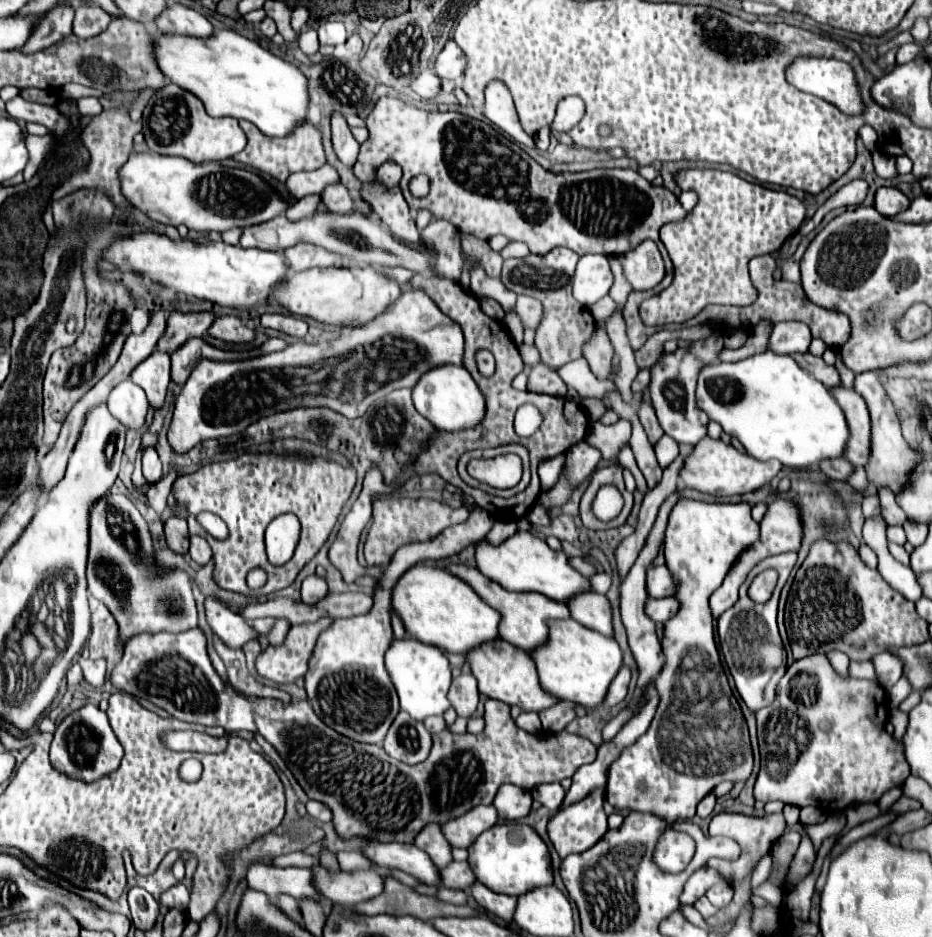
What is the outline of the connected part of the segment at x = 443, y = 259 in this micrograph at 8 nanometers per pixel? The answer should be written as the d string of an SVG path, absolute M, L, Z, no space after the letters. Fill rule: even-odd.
M433 220L423 232L421 240L425 240L429 246L437 250L437 256L433 258L435 268L449 280L459 282L461 270L463 270L463 258L461 258L461 244L459 244L459 232L443 222Z

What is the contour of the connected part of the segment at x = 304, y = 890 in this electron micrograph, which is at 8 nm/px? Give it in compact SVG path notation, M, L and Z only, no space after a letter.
M251 862L247 866L247 882L251 888L265 892L273 904L277 904L279 894L291 894L297 900L321 900L311 884L311 872L307 868L277 868Z

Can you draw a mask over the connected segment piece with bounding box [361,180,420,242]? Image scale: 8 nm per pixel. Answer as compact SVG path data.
M379 180L365 184L361 190L363 200L367 200L373 208L373 212L381 218L381 222L389 228L389 232L399 240L417 242L420 233L415 220L409 212L409 206L401 194L399 188L385 190Z

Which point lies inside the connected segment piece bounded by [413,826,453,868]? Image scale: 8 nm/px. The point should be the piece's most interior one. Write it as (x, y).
(430, 840)

